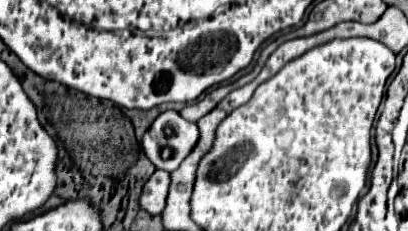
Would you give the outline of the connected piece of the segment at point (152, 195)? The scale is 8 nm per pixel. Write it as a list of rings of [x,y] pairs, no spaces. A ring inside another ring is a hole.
[[[157,169],[141,189],[139,207],[149,215],[159,215],[161,209],[165,207],[167,187],[169,187],[169,173]]]

